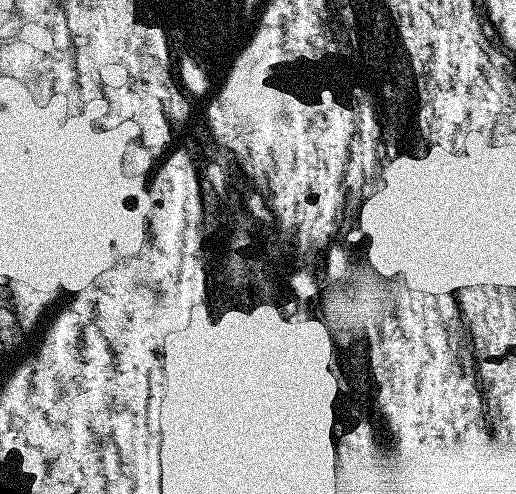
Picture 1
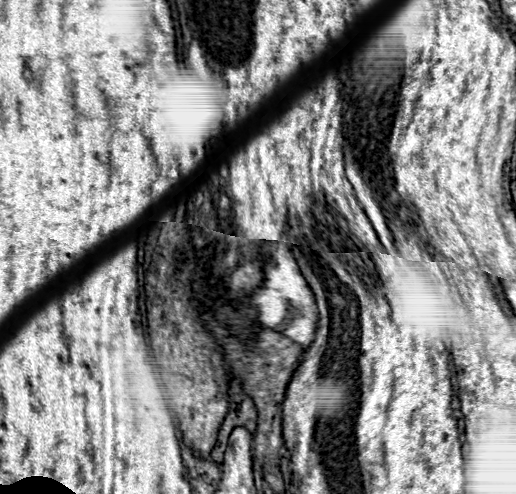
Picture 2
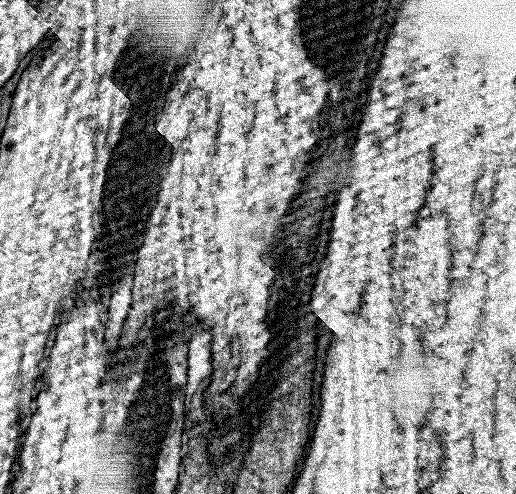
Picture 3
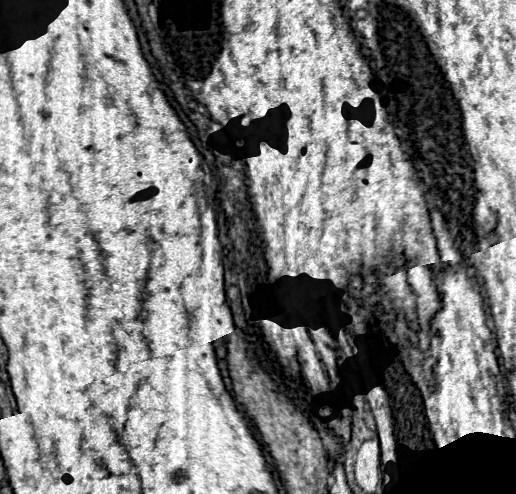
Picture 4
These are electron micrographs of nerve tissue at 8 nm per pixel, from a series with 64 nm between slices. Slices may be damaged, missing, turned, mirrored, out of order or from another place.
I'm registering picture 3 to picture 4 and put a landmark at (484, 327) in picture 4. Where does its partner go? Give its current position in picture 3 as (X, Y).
(50, 378)

